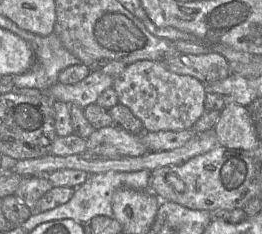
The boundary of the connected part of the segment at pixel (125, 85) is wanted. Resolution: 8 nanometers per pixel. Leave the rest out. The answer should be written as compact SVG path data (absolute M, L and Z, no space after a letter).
M140 60L127 65L114 79L112 87L117 93L119 103L128 107L142 121L145 132L190 129L205 111L206 85L192 76L171 72L162 61Z

